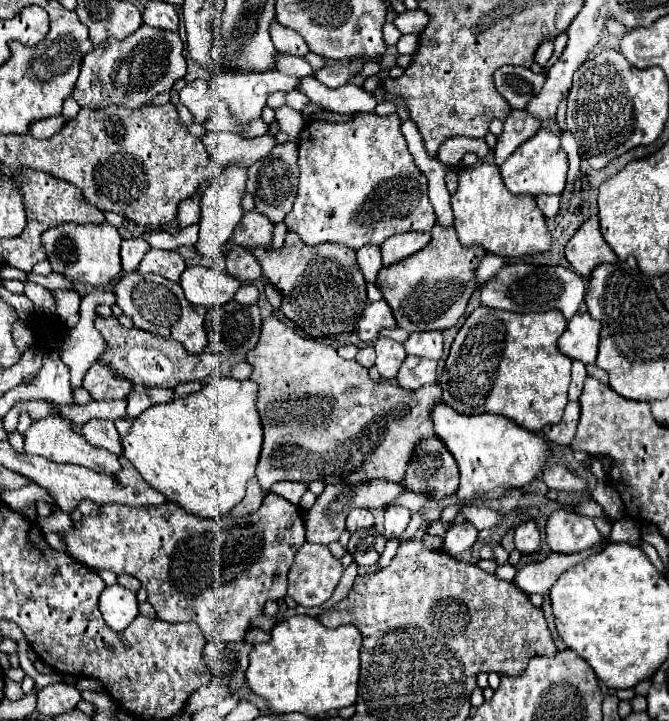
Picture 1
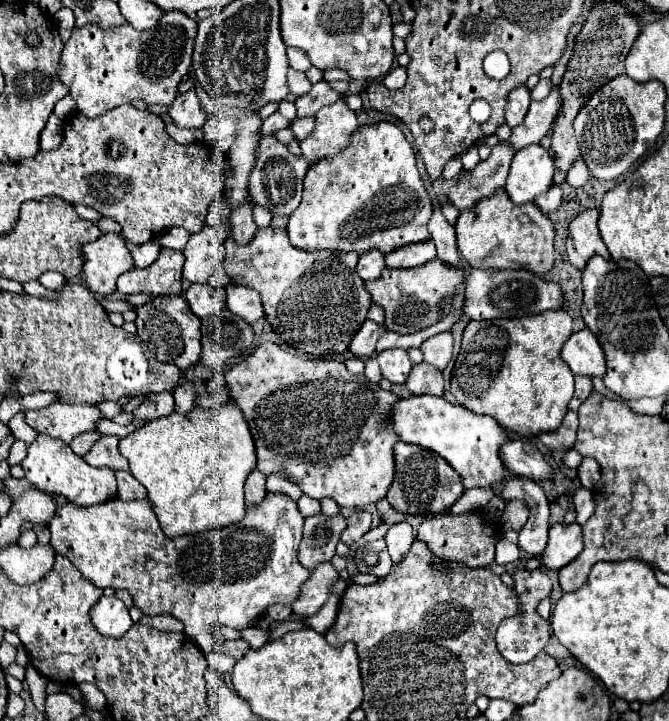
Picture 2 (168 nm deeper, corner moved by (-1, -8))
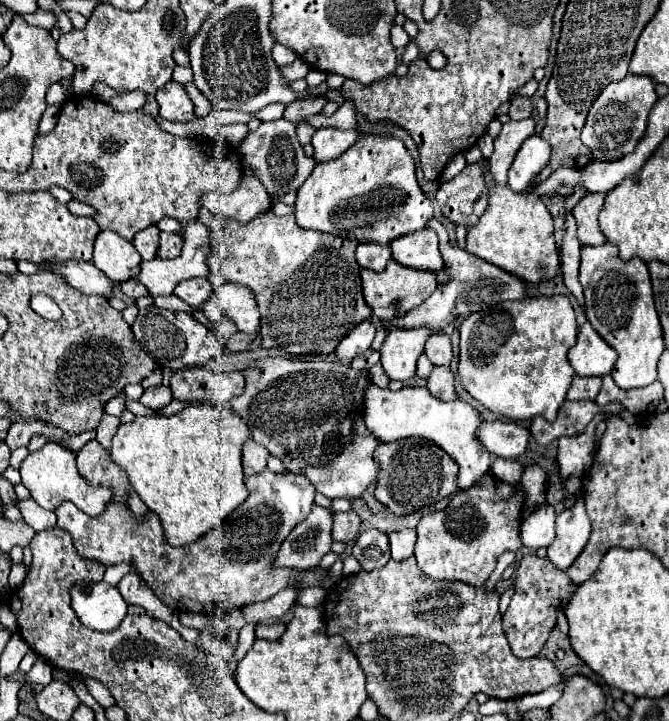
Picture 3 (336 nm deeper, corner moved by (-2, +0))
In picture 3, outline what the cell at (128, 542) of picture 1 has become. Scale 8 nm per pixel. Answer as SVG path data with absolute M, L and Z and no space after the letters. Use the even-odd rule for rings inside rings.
M269 469L259 475L245 477L251 491L243 505L239 505L219 527L211 529L199 541L187 547L171 547L163 535L163 527L155 513L147 513L143 523L137 523L133 513L119 503L109 503L103 515L89 517L73 503L63 503L57 513L57 525L71 533L75 549L85 559L97 559L103 565L131 563L153 593L171 609L177 611L215 611L239 609L247 603L267 601L279 591L287 589L291 581L305 587L317 587L325 579L325 571L309 569L275 569L271 567L287 533L303 519L307 519L315 485L289 471L273 473Z

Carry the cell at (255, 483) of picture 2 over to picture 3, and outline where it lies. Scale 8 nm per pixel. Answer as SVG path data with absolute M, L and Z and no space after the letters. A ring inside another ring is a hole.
M253 439L245 441L243 445L243 471L245 475L253 475L253 473L259 473L267 467L267 457L269 457L269 451L255 443Z

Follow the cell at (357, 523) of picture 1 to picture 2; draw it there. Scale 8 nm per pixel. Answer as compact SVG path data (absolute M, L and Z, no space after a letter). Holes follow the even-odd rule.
M356 511L348 517L348 527L342 533L342 541L346 545L354 545L358 539L362 539L370 531L370 513L368 511Z

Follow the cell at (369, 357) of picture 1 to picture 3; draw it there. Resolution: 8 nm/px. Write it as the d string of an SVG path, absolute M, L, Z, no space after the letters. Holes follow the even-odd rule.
M377 363L375 367L371 367L371 383L379 385L379 387L387 387L387 385L389 385L389 377L387 377L387 373L383 371L381 363Z

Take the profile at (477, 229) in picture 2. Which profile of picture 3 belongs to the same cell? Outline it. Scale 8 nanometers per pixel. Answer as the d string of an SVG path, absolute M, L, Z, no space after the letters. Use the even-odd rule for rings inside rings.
M488 166L484 178L489 193L487 209L479 223L467 229L467 251L487 263L513 273L525 283L549 281L559 273L559 253L553 237L553 217L535 193L513 193L509 187L493 183Z

